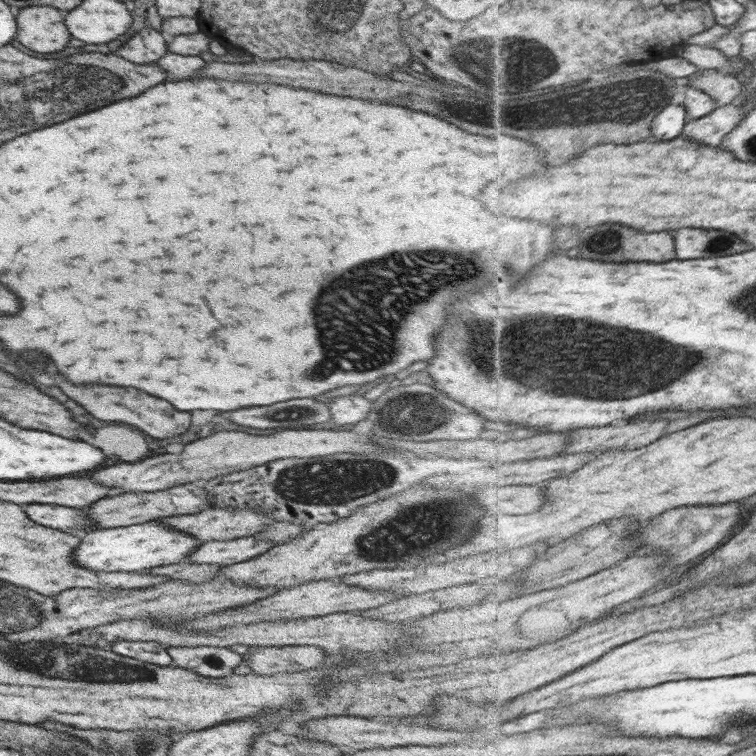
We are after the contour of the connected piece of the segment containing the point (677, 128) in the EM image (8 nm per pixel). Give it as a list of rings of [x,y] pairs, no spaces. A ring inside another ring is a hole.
[[[668,104],[652,122],[652,139],[669,141],[683,136],[687,117],[685,106]]]

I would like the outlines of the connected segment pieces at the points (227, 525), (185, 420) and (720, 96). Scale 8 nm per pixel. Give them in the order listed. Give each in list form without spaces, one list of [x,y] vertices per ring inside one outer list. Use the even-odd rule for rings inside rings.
[[[213,508],[199,513],[176,515],[157,519],[159,523],[167,525],[177,531],[197,537],[202,543],[209,541],[228,541],[241,537],[251,537],[257,532],[263,532],[273,524],[273,519],[261,510],[247,510],[246,508]]]
[[[53,374],[51,376],[57,380],[57,386],[61,386],[61,390],[71,396],[75,402],[79,402],[89,414],[93,414],[93,418],[97,420],[105,420],[105,422],[125,422],[145,434],[149,434],[151,438],[167,438],[173,434],[181,434],[189,428],[189,412],[177,412],[173,406],[169,406],[165,400],[157,400],[153,396],[145,396],[143,392],[137,392],[133,388],[109,388],[109,386],[73,386],[67,380],[61,380],[61,376]]]
[[[718,69],[698,70],[691,76],[688,84],[715,98],[717,108],[730,105],[743,92],[743,85],[735,75],[725,74]]]

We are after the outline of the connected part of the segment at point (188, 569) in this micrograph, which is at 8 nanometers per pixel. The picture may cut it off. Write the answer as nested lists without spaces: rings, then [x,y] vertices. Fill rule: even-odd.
[[[179,562],[165,564],[165,566],[153,566],[149,571],[151,575],[163,575],[173,581],[198,582],[199,580],[218,579],[219,565],[195,564],[193,562]]]

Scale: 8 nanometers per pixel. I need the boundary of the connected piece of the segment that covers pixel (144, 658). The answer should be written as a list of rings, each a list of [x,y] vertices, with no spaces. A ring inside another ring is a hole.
[[[115,641],[111,644],[110,651],[119,656],[136,658],[141,662],[149,662],[157,666],[172,665],[169,654],[165,652],[165,647],[155,641]]]

